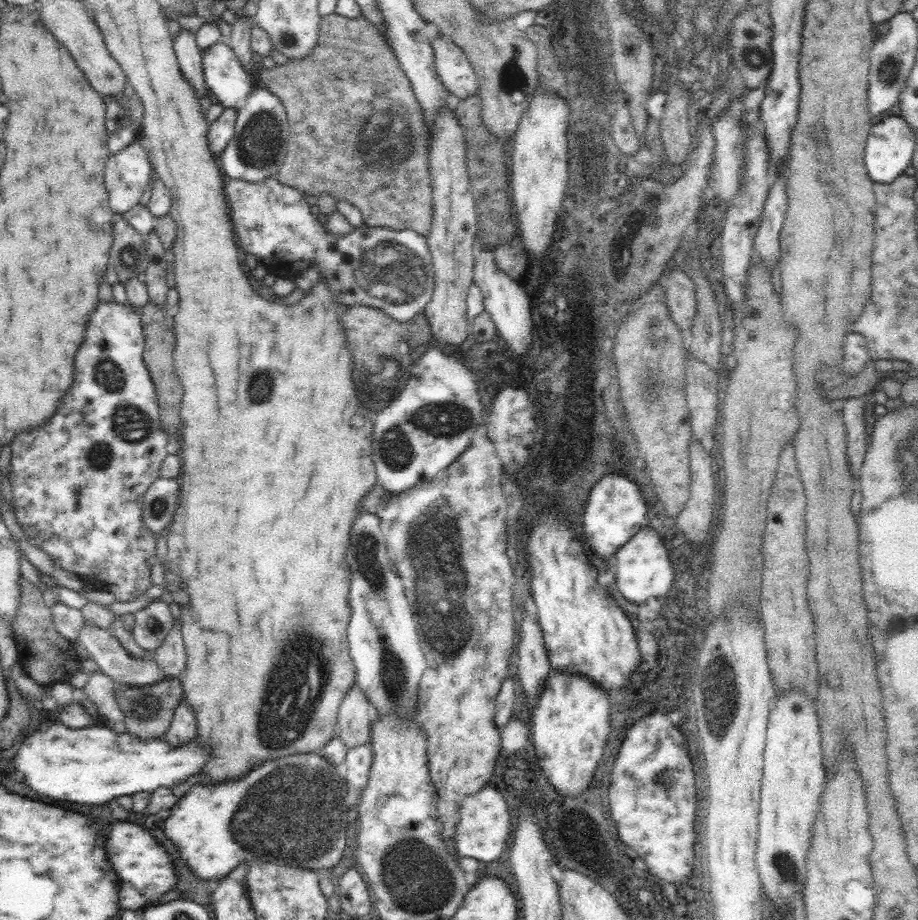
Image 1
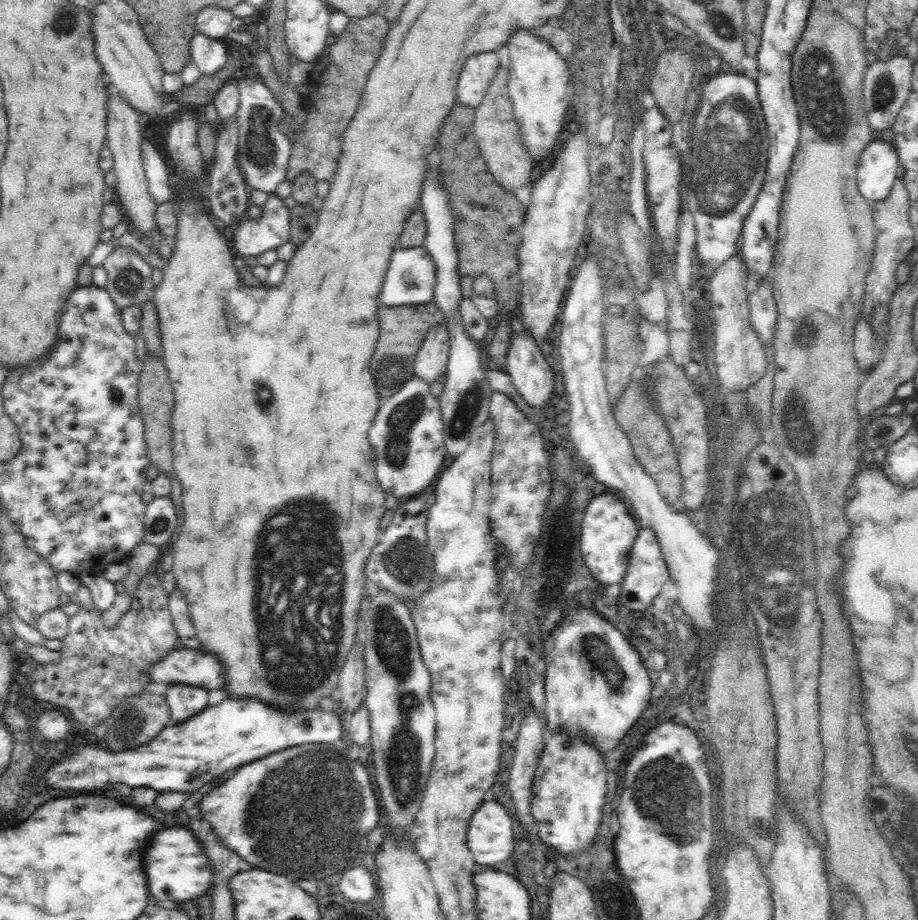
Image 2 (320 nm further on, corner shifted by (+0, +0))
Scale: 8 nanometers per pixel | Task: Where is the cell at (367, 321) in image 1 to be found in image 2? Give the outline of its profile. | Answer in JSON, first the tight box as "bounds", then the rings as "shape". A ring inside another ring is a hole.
{"bounds":[370,300,447,398],"shape":[[[435,300],[414,305],[402,305],[389,307],[381,304],[378,311],[378,318],[381,331],[377,348],[374,351],[374,358],[370,364],[370,370],[376,378],[376,388],[381,398],[390,398],[392,394],[400,390],[404,381],[410,380],[413,374],[413,362],[417,350],[423,343],[427,332],[439,324],[447,324],[445,314],[438,308]]]}

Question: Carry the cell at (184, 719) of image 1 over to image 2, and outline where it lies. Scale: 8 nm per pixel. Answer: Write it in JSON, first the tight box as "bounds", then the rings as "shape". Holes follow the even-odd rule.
{"bounds":[165,683,208,722],"shape":[[[178,683],[170,685],[165,693],[171,720],[182,722],[200,714],[208,706],[208,690],[198,685]]]}

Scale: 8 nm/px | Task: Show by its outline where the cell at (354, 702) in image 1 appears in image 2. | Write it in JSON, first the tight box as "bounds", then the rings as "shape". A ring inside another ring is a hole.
{"bounds":[338,638,367,713],"shape":[[[360,638],[348,653],[344,668],[339,673],[338,688],[341,690],[341,711],[355,713],[356,709],[364,703],[367,695],[365,683],[364,647]]]}

